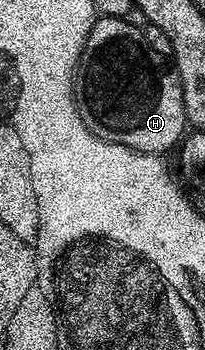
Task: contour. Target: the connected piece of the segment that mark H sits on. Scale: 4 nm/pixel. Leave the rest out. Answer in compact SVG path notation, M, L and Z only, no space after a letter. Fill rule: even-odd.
M100 16L95 24L88 28L87 42L79 54L78 65L74 66L73 69L73 78L75 81L75 100L73 104L77 107L79 119L85 123L85 127L90 136L105 139L108 145L124 145L125 147L129 147L132 153L150 153L152 155L167 153L175 144L176 148L184 140L185 134L189 129L179 74L175 72L174 68L168 64L164 57L157 55L157 51L153 51L153 47L149 47L149 43L143 38L142 28L138 24L136 26L130 25L129 22L130 20L122 17Z

